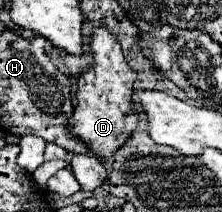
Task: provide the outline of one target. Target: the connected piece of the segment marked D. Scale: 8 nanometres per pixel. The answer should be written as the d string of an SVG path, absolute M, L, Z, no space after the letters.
M103 25L93 29L89 47L93 55L93 65L77 77L77 107L71 117L69 131L89 143L99 159L107 159L115 153L117 147L125 143L133 127L137 127L137 115L131 109L133 81L137 79L137 75L127 65L117 37L109 33Z

